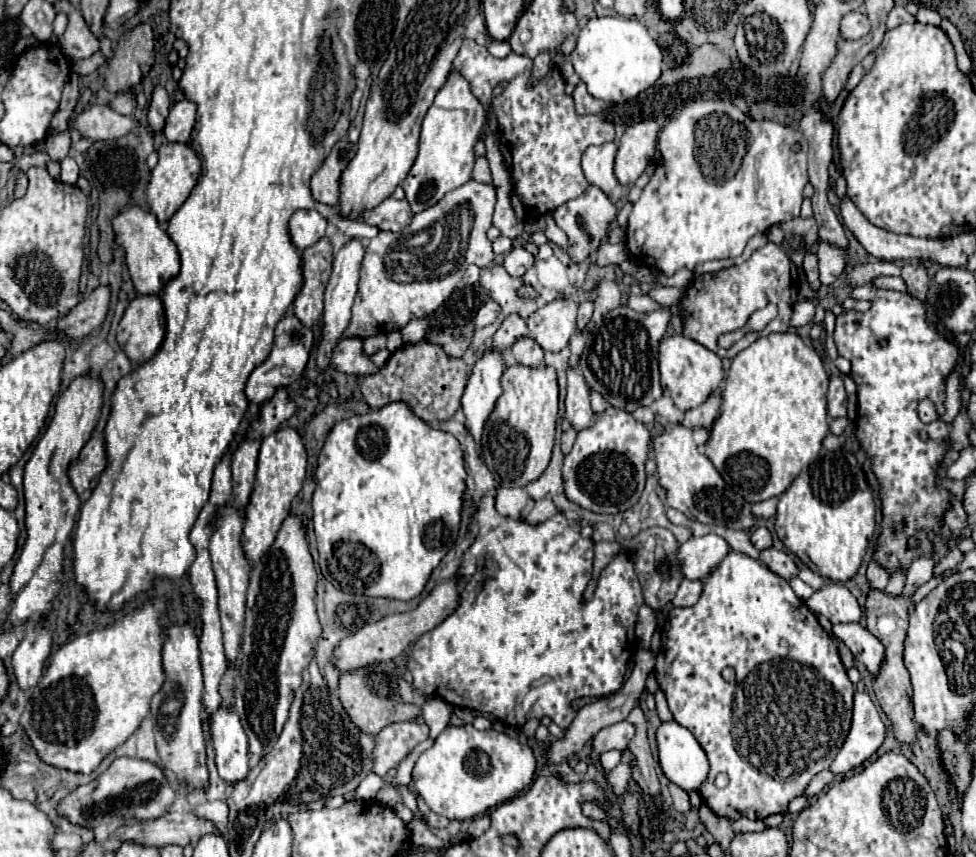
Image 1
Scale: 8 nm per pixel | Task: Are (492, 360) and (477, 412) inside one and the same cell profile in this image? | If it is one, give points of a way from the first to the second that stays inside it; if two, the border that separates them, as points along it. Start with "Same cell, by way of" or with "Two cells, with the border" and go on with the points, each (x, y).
Same cell, by way of (487, 400)

